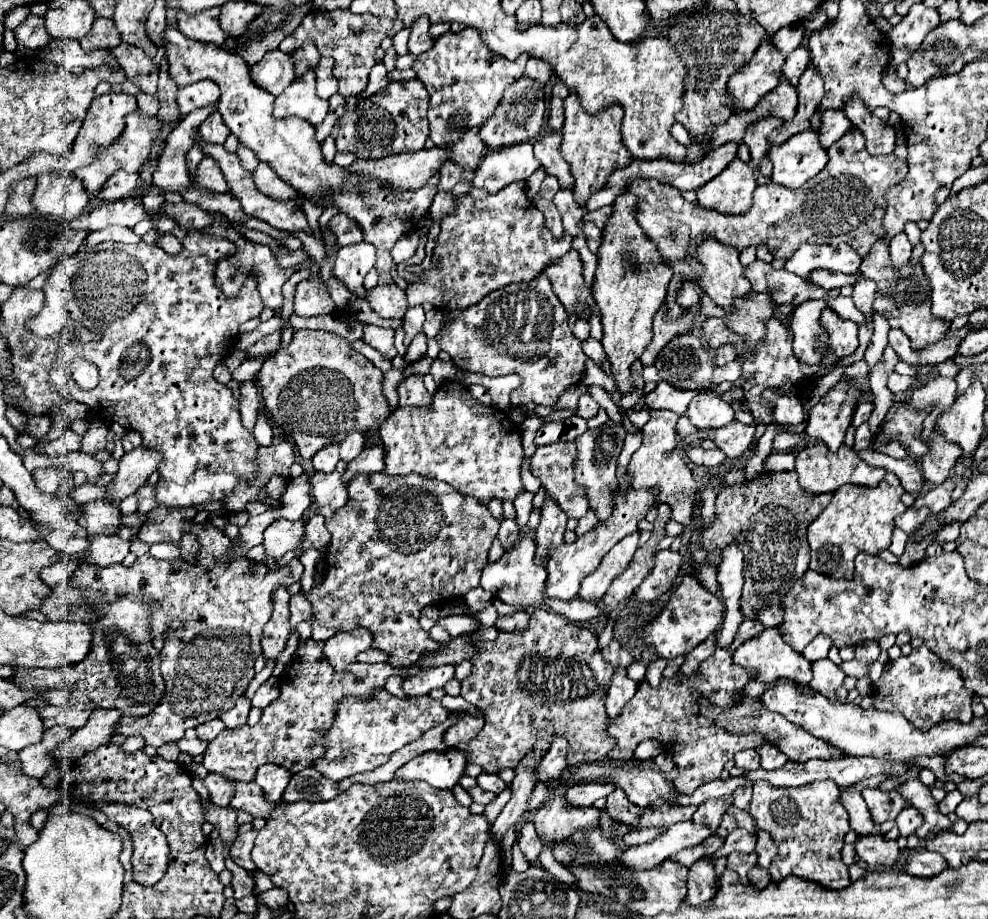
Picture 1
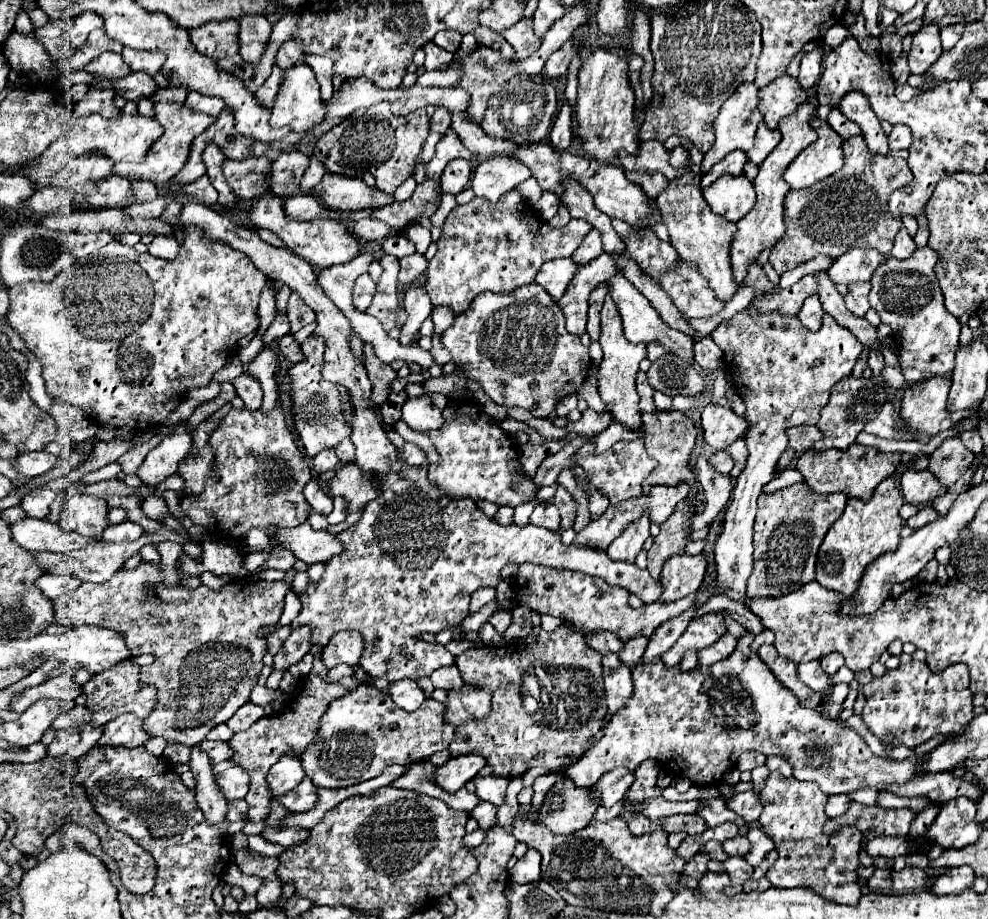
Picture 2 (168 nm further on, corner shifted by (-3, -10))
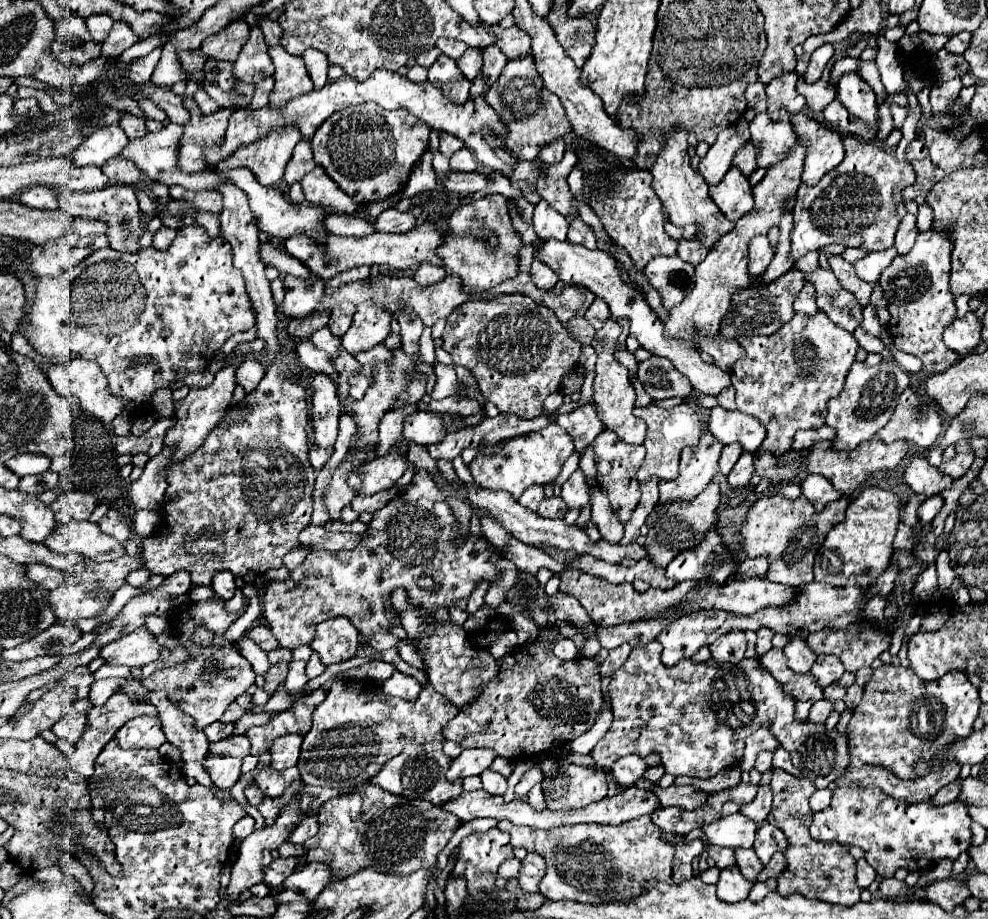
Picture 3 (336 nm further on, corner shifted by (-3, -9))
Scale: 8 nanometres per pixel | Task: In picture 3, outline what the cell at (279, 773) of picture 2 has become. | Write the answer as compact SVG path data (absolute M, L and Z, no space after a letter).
M288 734L288 736L276 738L272 748L270 748L272 768L284 770L284 768L296 766L298 754L300 754L300 744L302 744L302 736L300 734Z

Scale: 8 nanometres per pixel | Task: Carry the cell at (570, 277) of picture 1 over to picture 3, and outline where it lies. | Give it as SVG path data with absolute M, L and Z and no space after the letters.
M538 260L532 262L530 276L532 276L532 282L542 290L552 290L556 286L556 282L558 282L558 276L554 274L554 270L550 270L546 264L542 264Z

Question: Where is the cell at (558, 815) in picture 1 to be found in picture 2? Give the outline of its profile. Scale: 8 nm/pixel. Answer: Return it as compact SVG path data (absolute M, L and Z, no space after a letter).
M564 779L548 791L540 807L538 823L554 835L570 835L592 821L596 807L598 803L588 795L588 789L576 787L570 779Z

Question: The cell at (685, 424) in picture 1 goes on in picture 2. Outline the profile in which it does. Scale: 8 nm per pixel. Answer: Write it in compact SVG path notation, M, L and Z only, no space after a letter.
M736 439L730 447L722 449L724 453L730 453L734 459L734 469L730 471L730 477L738 477L742 473L742 467L746 465L748 459L748 449L746 449L746 439Z

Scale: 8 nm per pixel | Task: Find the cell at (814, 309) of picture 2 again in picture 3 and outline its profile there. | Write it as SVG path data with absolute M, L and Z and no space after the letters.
M806 282L804 288L798 292L798 296L794 300L794 310L810 314L810 316L818 312L818 308L816 308L816 290L810 282Z

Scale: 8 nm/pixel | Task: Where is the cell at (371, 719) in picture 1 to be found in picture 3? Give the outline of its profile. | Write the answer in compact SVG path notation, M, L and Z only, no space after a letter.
M336 680L312 714L314 724L304 738L298 758L300 776L310 786L354 788L378 774L390 758L402 752L406 742L442 742L442 728L458 712L460 710L452 702L446 702L430 684L410 702L386 696L380 684L372 680Z

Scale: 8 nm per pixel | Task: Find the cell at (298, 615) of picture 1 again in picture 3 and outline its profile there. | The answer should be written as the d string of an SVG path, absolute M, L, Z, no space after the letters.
M274 650L274 652L268 652L268 660L270 660L270 668L264 676L266 684L264 684L264 692L266 694L274 694L278 684L282 684L286 680L286 674L288 674L288 662L292 658L292 652L290 650Z

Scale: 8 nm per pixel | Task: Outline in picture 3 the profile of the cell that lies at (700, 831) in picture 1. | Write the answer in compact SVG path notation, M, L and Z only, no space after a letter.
M740 812L704 826L708 840L716 846L726 848L752 848L756 840L756 830L758 824Z

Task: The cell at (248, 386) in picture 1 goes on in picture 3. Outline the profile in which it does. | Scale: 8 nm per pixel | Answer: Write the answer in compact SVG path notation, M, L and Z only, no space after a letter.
M246 358L246 362L236 372L236 382L244 386L246 392L254 392L258 388L258 382L264 378L266 368L256 358Z

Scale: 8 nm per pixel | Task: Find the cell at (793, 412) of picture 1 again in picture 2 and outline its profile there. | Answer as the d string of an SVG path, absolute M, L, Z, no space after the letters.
M798 425L798 427L790 427L790 431L786 431L790 437L790 447L798 453L804 453L812 447L812 443L816 439L822 437L818 427L810 427L810 425Z

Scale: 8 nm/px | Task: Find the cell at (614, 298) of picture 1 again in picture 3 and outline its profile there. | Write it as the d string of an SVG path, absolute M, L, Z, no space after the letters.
M608 318L604 328L596 332L592 340L592 348L596 350L596 378L594 378L594 406L598 410L598 416L602 418L602 424L606 430L614 432L618 438L622 438L628 444L642 444L646 436L646 424L632 414L636 394L632 388L632 382L628 378L628 370L616 360L616 344L622 334L622 328L616 320Z

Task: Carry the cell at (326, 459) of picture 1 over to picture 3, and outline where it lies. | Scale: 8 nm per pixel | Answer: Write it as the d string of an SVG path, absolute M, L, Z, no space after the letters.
M312 446L312 448L310 448L310 454L308 454L308 460L310 460L310 464L314 466L314 470L324 468L324 464L330 460L330 454L332 454L332 452L334 452L334 448Z

